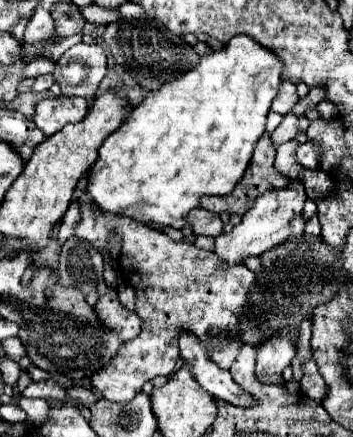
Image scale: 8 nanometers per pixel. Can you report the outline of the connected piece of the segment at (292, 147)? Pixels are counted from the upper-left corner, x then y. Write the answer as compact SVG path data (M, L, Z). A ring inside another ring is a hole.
M291 139L283 145L277 147L277 155L275 155L275 169L281 171L283 175L291 177L291 179L297 179L297 173L303 169L303 165L297 163L297 147L299 147L299 141L297 139Z

